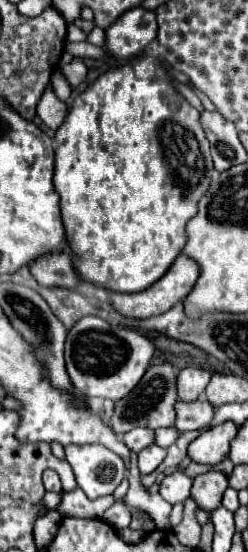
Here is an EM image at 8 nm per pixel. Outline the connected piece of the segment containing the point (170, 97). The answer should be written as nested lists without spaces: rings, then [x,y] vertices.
[[[137,56],[135,60],[131,60],[123,66],[111,68],[107,74],[103,74],[95,82],[91,82],[85,92],[75,96],[73,106],[71,106],[65,122],[55,132],[55,144],[57,146],[55,146],[55,178],[53,178],[53,184],[55,184],[55,190],[59,194],[59,208],[61,208],[61,220],[65,226],[67,246],[73,254],[77,254],[73,264],[77,268],[77,274],[83,278],[81,282],[91,282],[91,284],[97,284],[97,286],[111,290],[111,292],[129,292],[131,294],[131,292],[147,290],[159,278],[165,276],[165,272],[171,268],[175,258],[181,254],[181,250],[187,242],[185,226],[197,214],[197,204],[209,188],[213,162],[211,162],[209,142],[205,138],[205,130],[199,124],[199,112],[183,96],[179,96],[179,92],[173,88],[171,76],[163,68],[163,62],[159,58]]]

